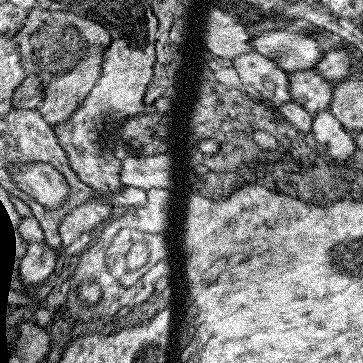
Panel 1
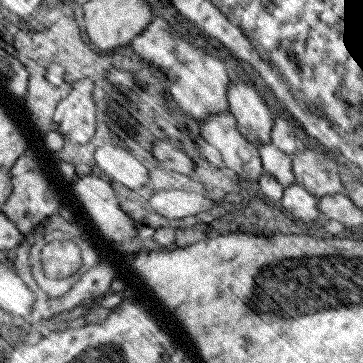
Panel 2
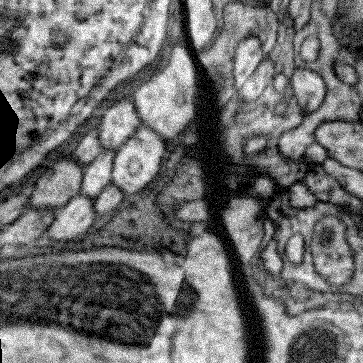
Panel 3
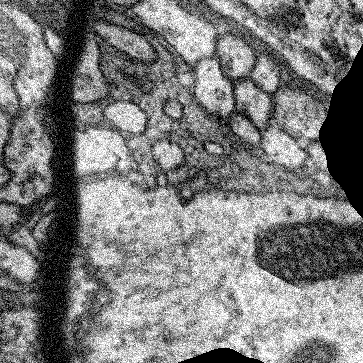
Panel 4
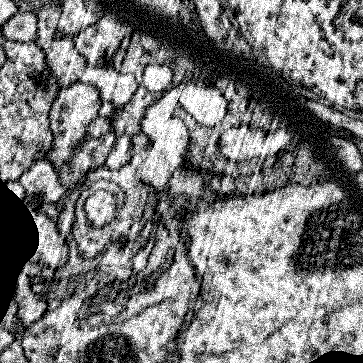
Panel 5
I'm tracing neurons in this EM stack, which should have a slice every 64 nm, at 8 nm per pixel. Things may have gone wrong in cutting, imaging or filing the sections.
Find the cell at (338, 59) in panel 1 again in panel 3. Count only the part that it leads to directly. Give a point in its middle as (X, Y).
(90, 147)

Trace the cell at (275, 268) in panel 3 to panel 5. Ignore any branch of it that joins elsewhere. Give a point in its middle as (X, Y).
(140, 260)

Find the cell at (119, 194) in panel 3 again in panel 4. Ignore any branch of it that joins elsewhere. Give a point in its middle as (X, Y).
(238, 124)

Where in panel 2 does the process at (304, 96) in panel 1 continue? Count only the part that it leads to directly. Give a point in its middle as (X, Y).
(278, 165)

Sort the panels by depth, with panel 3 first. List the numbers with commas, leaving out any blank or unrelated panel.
3, 5, 2, 4, 1

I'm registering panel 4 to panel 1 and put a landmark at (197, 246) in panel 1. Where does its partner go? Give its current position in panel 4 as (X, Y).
(126, 235)

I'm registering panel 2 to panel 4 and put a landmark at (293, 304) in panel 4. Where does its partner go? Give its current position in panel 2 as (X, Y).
(321, 352)

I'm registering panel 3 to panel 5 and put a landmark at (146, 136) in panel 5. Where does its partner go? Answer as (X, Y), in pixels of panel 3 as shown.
(279, 187)

